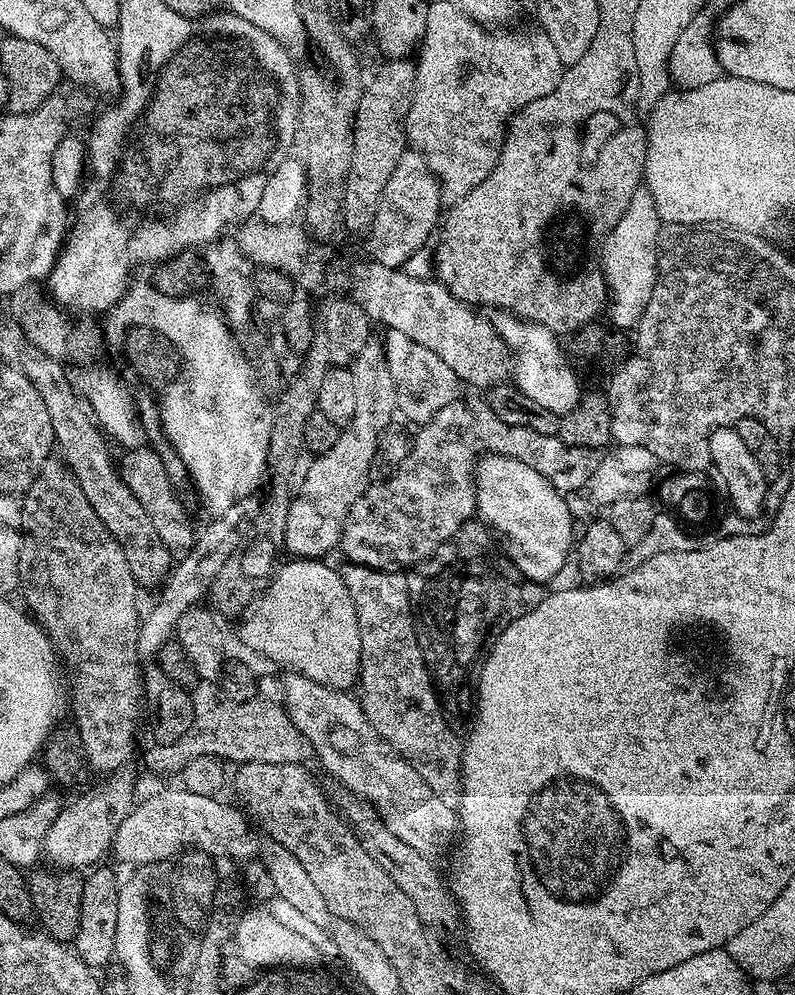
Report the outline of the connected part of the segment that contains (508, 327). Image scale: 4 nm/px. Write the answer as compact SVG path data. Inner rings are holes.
M493 311L490 319L508 350L510 372L513 377L516 375L516 388L534 402L539 402L545 410L554 410L554 414L560 417L574 410L582 399L580 380L576 377L576 368L565 351L561 337L546 330L546 326L523 320L521 316L513 316L510 312Z

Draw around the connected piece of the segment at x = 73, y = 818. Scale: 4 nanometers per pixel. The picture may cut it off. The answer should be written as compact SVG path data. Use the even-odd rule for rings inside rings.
M120 770L107 778L101 779L97 788L81 794L77 800L63 805L54 818L54 826L50 826L50 834L46 834L43 855L53 869L56 870L88 870L99 865L105 855L109 855L112 839L126 814L134 807L132 800L132 776L128 770Z

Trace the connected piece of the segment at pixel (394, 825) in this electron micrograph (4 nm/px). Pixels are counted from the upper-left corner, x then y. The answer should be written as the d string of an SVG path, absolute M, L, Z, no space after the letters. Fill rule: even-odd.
M289 671L287 675L284 684L282 680L283 707L294 722L294 726L298 726L298 730L302 730L302 734L310 742L315 759L317 761L320 759L321 766L342 787L349 788L347 791L351 795L372 804L382 822L386 822L394 836L402 838L406 846L414 846L414 850L429 858L436 858L439 852L446 851L448 843L458 836L457 809L446 806L446 802L442 802L442 798L438 798L438 794L434 794L434 790L430 790L426 782L422 782L422 774L418 774L418 770L414 770L414 766L410 766L406 758L399 756L390 746L390 742L386 742L382 734L374 730L374 726L370 726L359 699L355 695L351 696L353 694L351 691L327 688L306 678L300 672Z

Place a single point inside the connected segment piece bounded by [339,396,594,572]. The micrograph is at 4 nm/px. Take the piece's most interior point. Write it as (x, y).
(398, 522)

